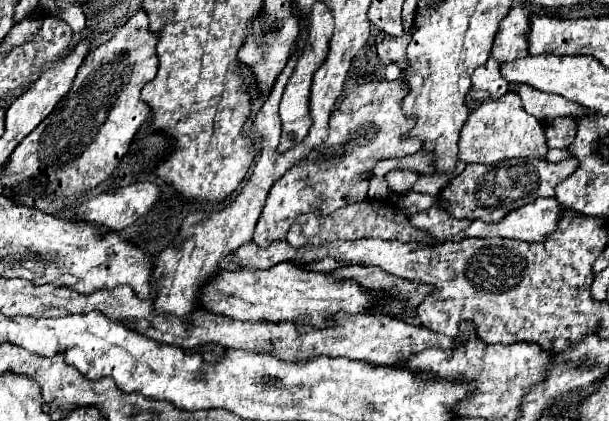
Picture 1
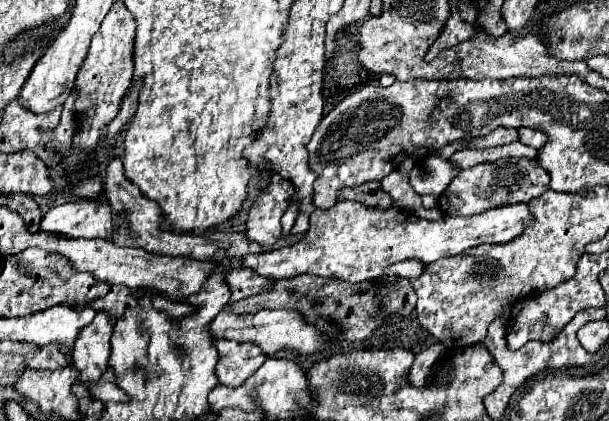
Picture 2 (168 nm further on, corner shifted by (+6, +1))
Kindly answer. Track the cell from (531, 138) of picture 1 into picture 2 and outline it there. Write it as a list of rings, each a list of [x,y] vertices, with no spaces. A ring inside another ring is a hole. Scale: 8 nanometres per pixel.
[[[500,127],[500,129],[492,131],[492,133],[490,133],[490,135],[486,135],[486,137],[474,139],[474,149],[488,149],[488,147],[498,147],[498,145],[506,145],[506,143],[512,143],[512,141],[518,141],[518,131]]]

